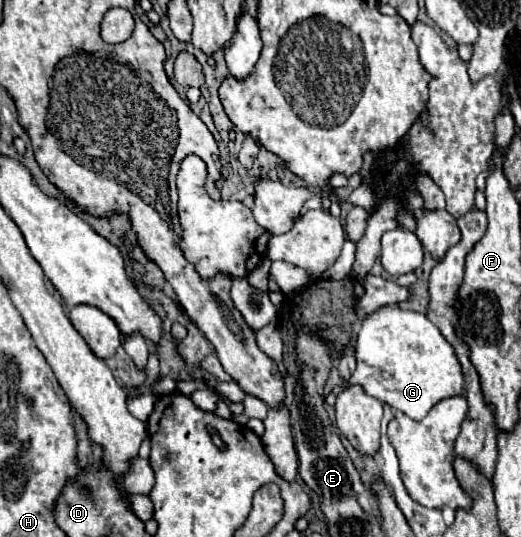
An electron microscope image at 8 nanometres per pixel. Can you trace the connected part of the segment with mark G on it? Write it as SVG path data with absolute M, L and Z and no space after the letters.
M395 305L367 315L357 329L355 357L355 373L343 385L332 390L335 395L359 383L371 397L415 421L421 421L441 399L465 393L465 377L453 345L423 313L417 311L399 309Z

